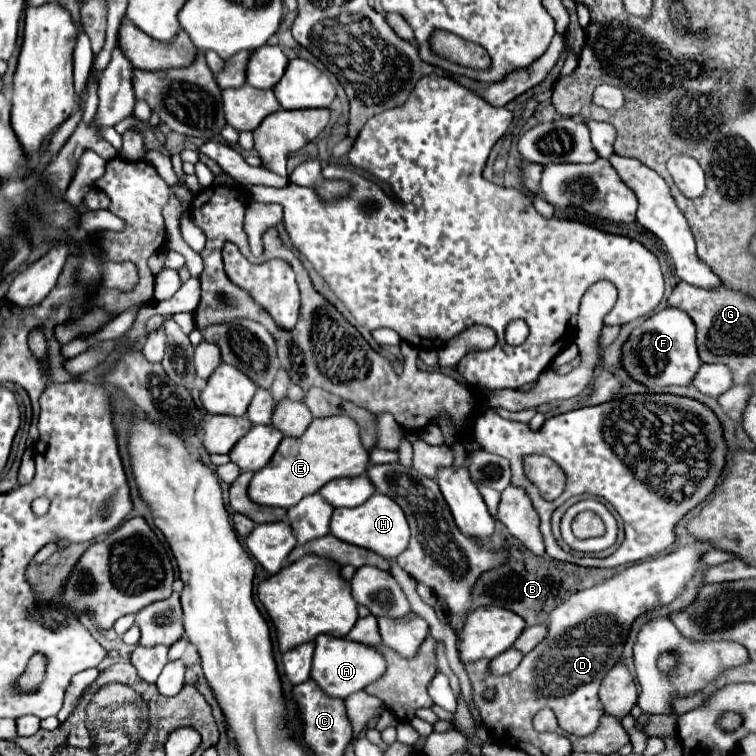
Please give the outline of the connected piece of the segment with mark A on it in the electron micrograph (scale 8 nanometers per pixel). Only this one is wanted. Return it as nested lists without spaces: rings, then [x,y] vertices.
[[[321,634],[315,638],[311,678],[315,678],[315,682],[327,696],[345,700],[351,694],[355,694],[355,692],[363,690],[365,686],[369,686],[371,682],[375,682],[377,678],[381,678],[383,672],[385,672],[385,660],[375,648],[355,644],[345,638],[331,638],[327,634]]]

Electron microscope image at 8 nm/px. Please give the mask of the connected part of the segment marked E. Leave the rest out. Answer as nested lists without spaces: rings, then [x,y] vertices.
[[[329,416],[321,420],[313,420],[307,432],[301,438],[283,438],[271,462],[255,472],[249,484],[249,498],[255,504],[291,508],[301,498],[315,494],[323,484],[333,478],[359,476],[365,472],[369,464],[369,450],[363,448],[359,440],[359,428],[351,418]]]

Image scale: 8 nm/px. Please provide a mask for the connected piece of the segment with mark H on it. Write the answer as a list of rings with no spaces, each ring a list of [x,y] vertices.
[[[375,492],[357,508],[335,508],[331,516],[331,534],[343,542],[353,542],[355,546],[375,550],[377,554],[395,562],[397,554],[401,554],[409,542],[409,524],[403,510],[391,498]]]

